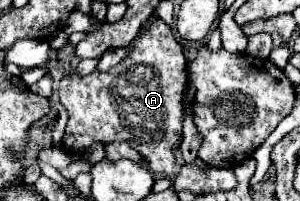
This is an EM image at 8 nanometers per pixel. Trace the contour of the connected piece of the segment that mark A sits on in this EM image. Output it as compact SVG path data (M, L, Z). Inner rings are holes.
M155 19L145 33L133 41L131 51L127 57L111 67L109 71L93 71L91 75L77 75L77 71L69 71L59 81L59 99L69 111L69 121L65 129L65 137L61 147L71 155L81 155L89 151L93 143L113 143L113 141L127 141L149 165L155 177L169 177L177 175L175 165L175 147L181 141L181 119L183 119L183 91L187 87L187 61L183 55L181 45L177 43L171 27L163 19Z

